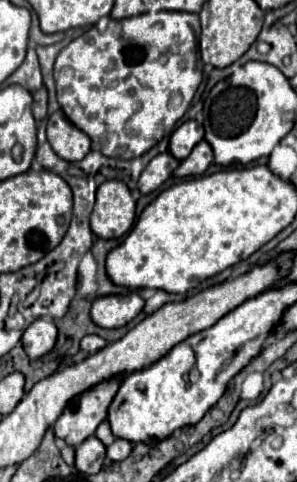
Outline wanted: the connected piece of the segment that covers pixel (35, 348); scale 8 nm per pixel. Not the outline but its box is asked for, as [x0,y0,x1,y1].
[22,319,56,359]

